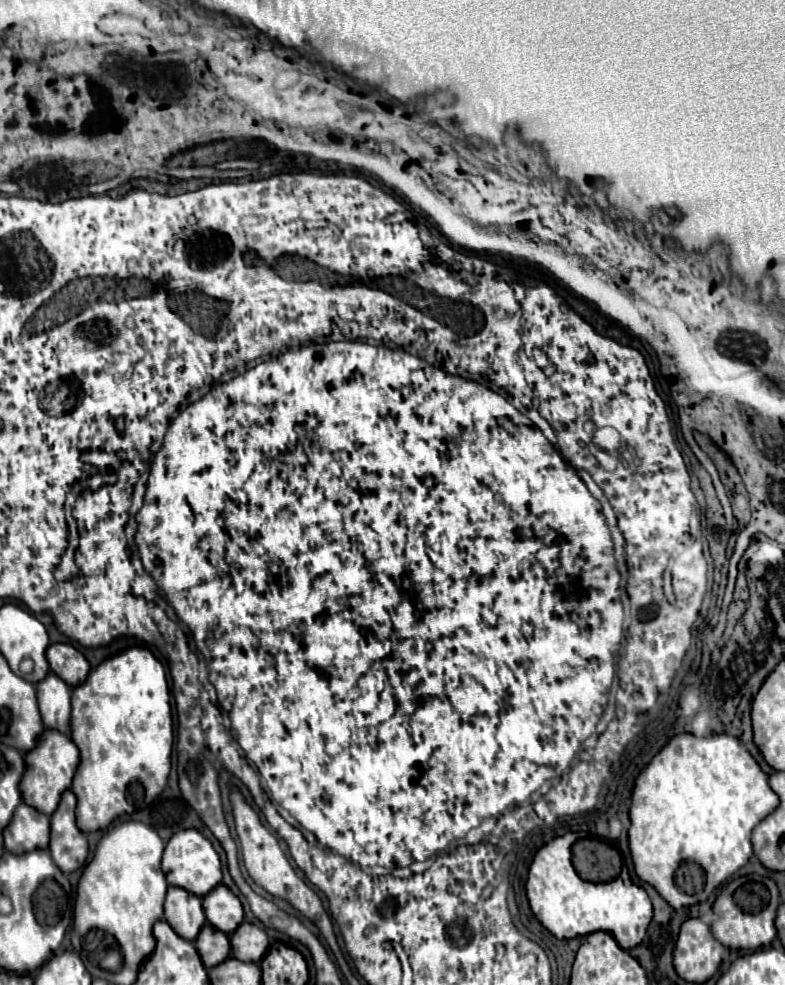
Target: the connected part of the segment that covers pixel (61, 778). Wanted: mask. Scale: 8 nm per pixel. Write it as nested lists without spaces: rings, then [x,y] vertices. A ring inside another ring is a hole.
[[[45,728],[43,736],[39,736],[35,748],[25,752],[27,770],[23,772],[23,782],[19,784],[23,802],[37,808],[39,812],[51,816],[61,800],[63,790],[67,790],[71,786],[77,764],[79,764],[79,750],[73,744],[73,740],[65,734],[59,734],[59,730]]]

